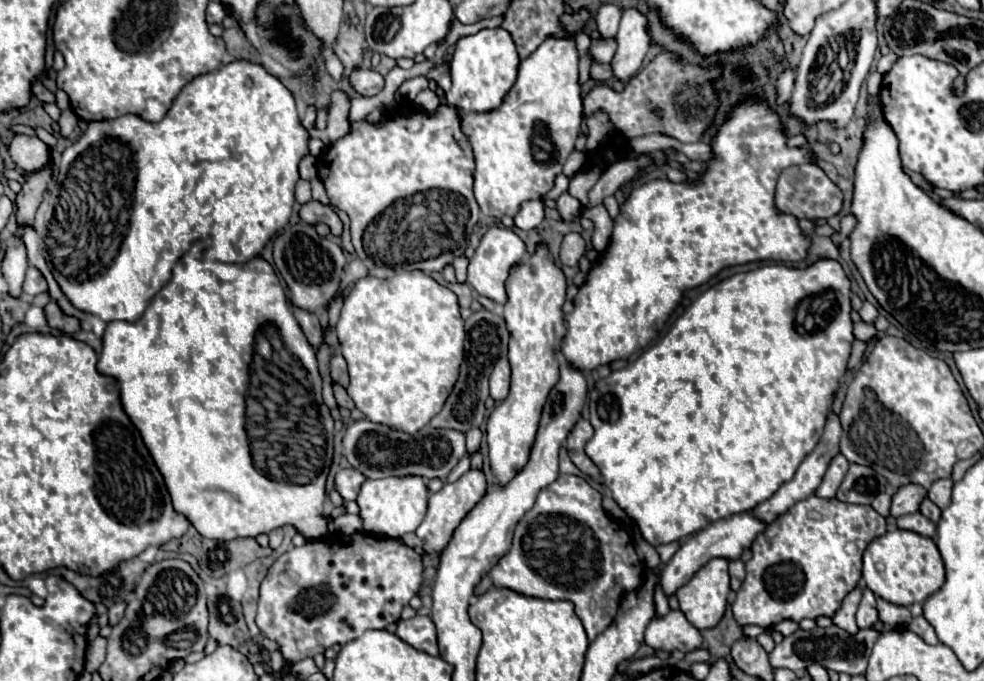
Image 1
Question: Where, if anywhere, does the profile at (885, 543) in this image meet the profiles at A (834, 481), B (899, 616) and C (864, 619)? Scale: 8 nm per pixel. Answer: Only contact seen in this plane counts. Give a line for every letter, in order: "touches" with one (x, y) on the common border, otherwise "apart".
A: apart
B: touches (892, 602)
C: touches (871, 591)

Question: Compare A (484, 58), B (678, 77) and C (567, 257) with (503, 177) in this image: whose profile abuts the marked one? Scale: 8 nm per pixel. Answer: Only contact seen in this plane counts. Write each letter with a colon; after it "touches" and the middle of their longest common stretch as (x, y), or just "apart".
A: touches (503, 97)
B: touches (582, 107)
C: apart

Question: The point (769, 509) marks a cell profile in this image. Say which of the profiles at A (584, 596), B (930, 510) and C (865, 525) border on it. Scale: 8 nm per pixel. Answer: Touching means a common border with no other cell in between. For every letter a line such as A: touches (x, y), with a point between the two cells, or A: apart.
A: apart
B: apart
C: touches (789, 507)

